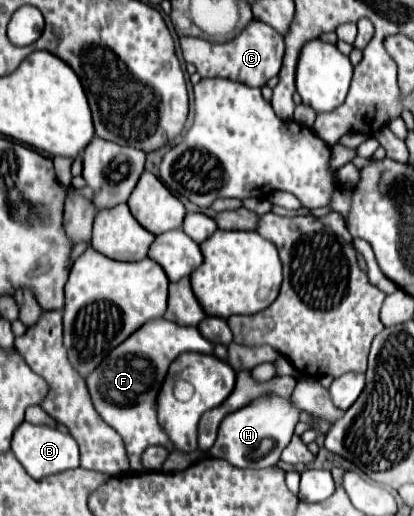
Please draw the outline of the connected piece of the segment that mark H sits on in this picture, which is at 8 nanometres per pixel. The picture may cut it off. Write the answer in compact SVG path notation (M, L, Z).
M260 397L258 401L252 401L250 405L224 417L218 429L218 439L208 453L212 457L226 459L234 467L250 467L250 469L274 467L278 465L282 449L290 443L294 435L298 415L300 411L290 403L290 399Z

